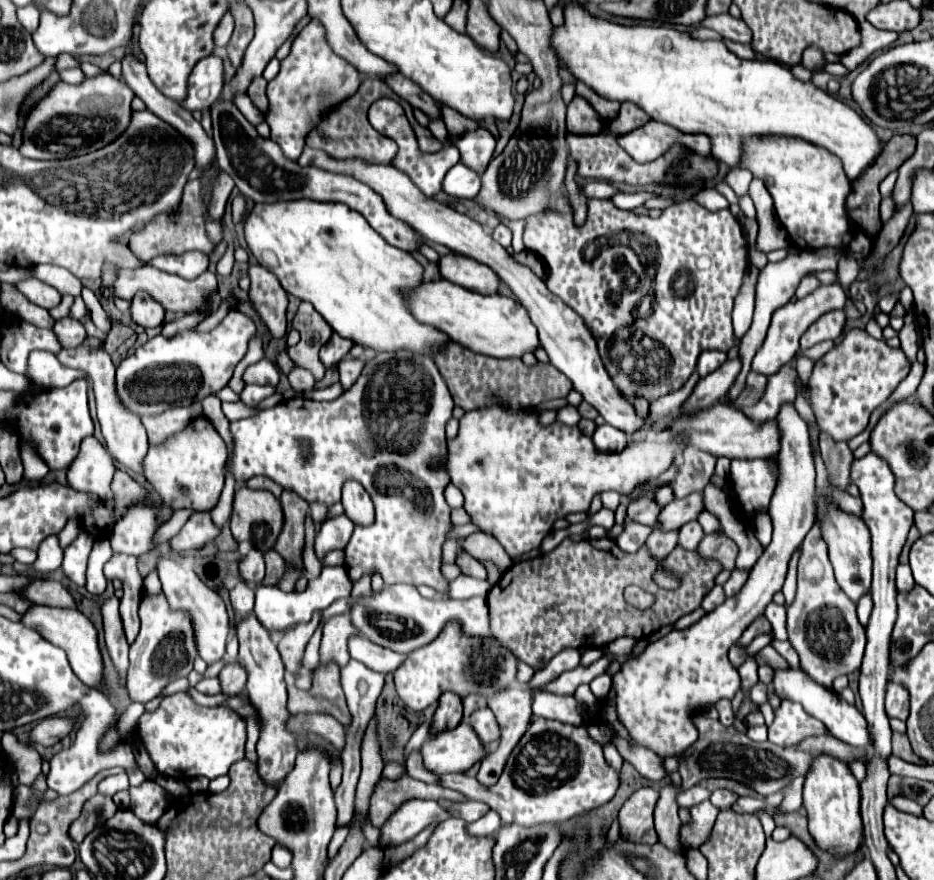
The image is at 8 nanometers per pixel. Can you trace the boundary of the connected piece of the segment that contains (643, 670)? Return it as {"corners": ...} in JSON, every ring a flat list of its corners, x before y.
{"corners":[[789,404,781,408,777,420,781,428,781,450,777,456,779,476,769,506,773,540,751,568,745,586,687,630,671,630,663,638,653,640,641,656,627,660,621,672,613,676,619,720,639,746,651,748,661,758,679,754,697,740,697,728,691,722,695,712,721,698,733,698,739,690,741,680,727,660,727,650,739,640,743,630,765,612,773,594,783,588,789,558,815,524,815,466,807,424]]}

